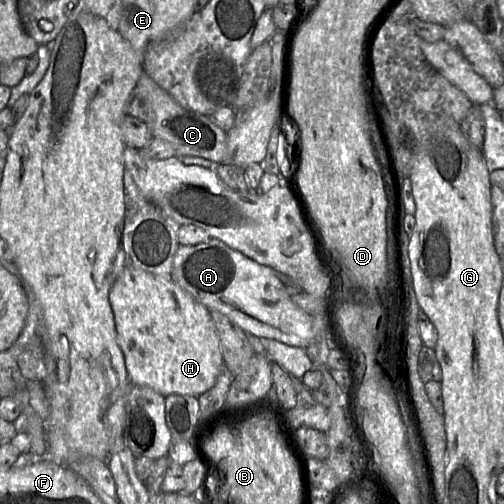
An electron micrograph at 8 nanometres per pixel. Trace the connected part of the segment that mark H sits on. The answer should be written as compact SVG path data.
M127 265L112 285L109 292L109 301L115 320L117 343L123 352L125 367L132 384L151 388L164 397L170 394L198 397L215 385L217 377L224 367L224 360L220 347L220 340L210 315L210 310L175 283L171 279L171 275L170 277L158 276L145 270Z

